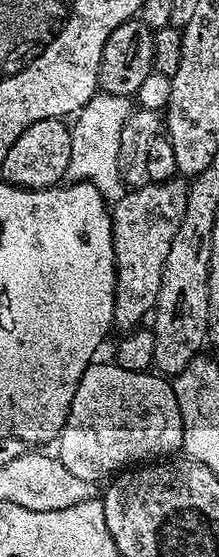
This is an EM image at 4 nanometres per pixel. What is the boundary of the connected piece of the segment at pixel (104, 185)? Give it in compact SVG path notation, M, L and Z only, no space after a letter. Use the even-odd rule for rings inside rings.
M98 93L90 103L79 110L71 124L70 162L67 164L65 178L69 182L86 181L95 186L107 204L113 205L126 191L120 177L118 150L121 143L122 128L133 110L127 97Z

